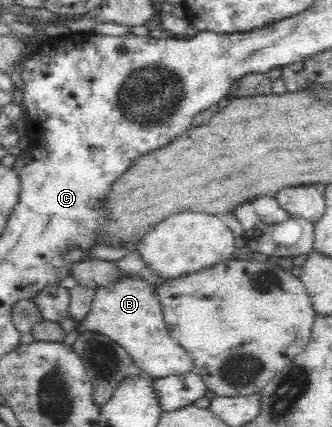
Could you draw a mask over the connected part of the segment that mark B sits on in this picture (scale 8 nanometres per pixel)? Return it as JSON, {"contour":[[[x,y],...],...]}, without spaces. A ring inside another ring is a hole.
{"contour":[[[122,274],[118,281],[94,288],[90,311],[84,321],[77,325],[77,331],[98,331],[118,342],[128,350],[142,372],[157,378],[192,372],[194,358],[189,351],[172,339],[164,321],[164,312],[158,298],[157,284],[148,283],[142,277]]]}

